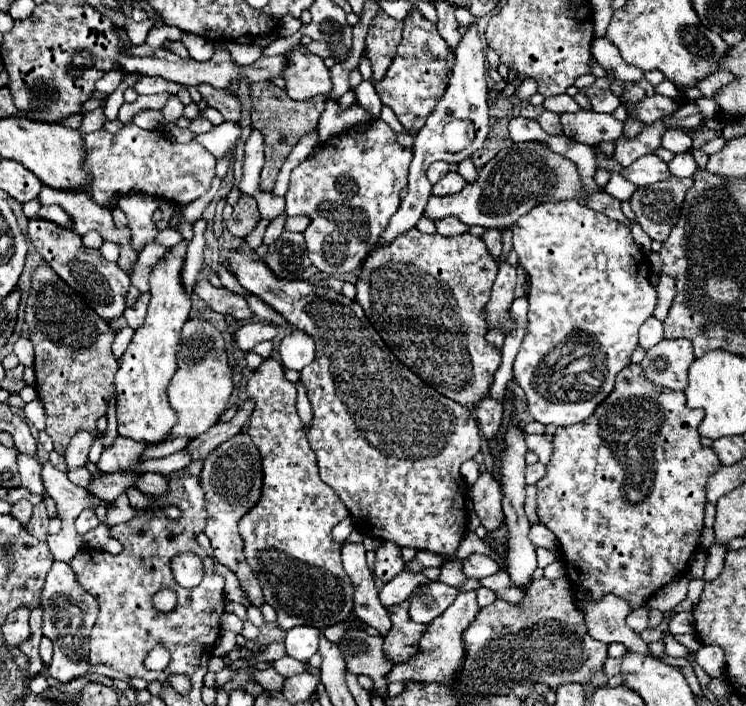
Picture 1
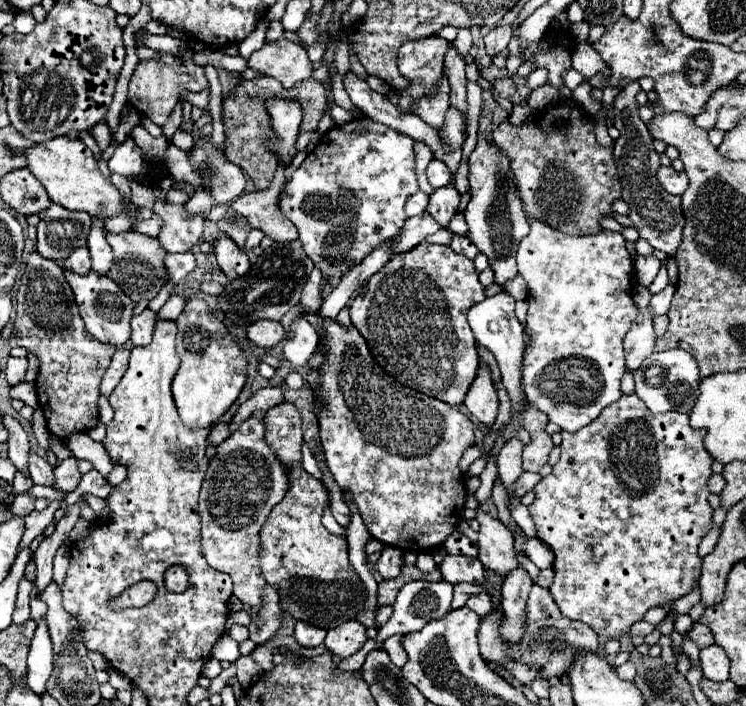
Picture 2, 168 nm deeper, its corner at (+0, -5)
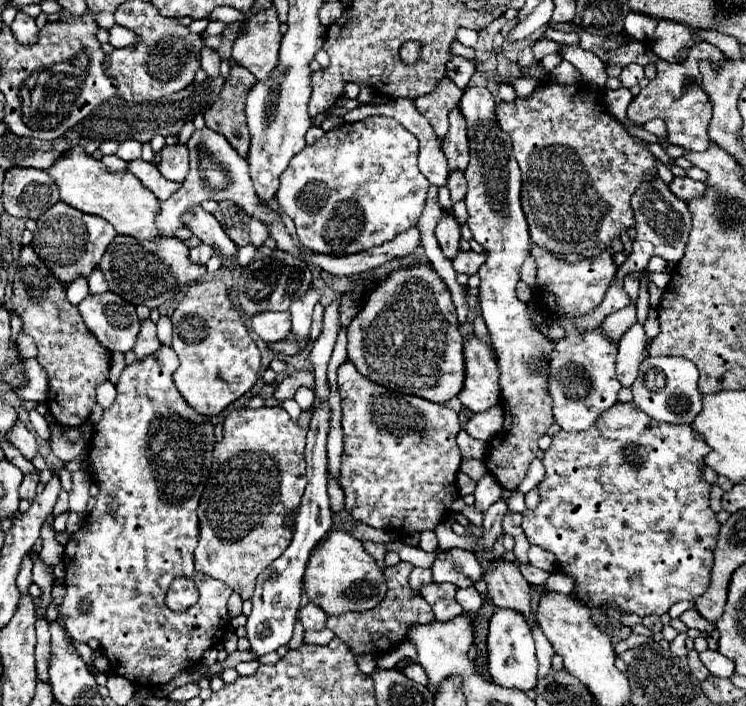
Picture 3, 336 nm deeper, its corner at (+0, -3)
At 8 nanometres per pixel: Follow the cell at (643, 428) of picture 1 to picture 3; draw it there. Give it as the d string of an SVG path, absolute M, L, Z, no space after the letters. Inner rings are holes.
M617 402L607 414L601 414L599 422L591 426L587 432L565 432L561 430L559 434L553 436L553 446L545 452L543 464L545 464L545 478L539 482L539 496L541 502L533 510L523 512L523 530L525 536L531 544L541 546L543 550L551 552L557 556L559 572L565 574L575 582L575 588L571 596L585 604L591 610L591 620L597 626L605 626L609 630L621 630L623 624L619 620L613 620L607 616L607 608L617 608L621 614L639 614L639 616L649 616L649 614L665 614L673 604L681 600L695 600L701 596L711 580L711 566L713 566L713 550L717 546L717 536L719 536L719 524L715 520L713 510L709 510L709 484L703 478L703 458L707 456L709 446L703 440L701 434L695 434L695 430L689 424L667 424L659 422L655 418L647 418L635 402Z

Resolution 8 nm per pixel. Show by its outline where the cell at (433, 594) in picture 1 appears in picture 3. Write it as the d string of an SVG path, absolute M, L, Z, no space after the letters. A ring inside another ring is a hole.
M415 568L415 570L411 572L411 576L409 576L409 584L411 584L411 590L413 590L415 594L419 594L423 586L433 584L431 570L429 570L429 568Z

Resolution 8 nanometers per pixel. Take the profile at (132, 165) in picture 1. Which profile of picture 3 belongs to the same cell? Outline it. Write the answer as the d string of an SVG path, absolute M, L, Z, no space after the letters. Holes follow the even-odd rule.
M125 140L119 144L119 150L117 150L117 156L125 162L131 162L135 158L141 156L141 142L137 140Z

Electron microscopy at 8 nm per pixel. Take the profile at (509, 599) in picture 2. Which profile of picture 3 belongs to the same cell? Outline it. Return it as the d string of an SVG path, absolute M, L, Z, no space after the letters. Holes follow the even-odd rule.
M499 608L489 622L487 636L489 650L489 674L501 686L515 686L519 690L533 690L537 684L537 656L531 626L523 614L511 608Z

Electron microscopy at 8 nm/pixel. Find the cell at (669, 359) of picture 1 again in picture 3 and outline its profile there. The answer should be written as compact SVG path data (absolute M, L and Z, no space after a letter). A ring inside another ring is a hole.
M649 356L641 362L637 380L631 386L633 402L651 418L669 424L691 424L701 410L701 392L697 386L697 366L681 356Z

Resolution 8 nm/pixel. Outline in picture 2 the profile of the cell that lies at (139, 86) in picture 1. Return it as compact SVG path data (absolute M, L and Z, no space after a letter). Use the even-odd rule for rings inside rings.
M205 88L203 92L183 92L181 98L185 98L191 106L197 106L197 108L207 108L209 106L209 88Z

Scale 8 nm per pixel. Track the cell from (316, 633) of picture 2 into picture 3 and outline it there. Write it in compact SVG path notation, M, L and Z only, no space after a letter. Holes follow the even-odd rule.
M309 602L305 608L299 610L299 620L305 630L323 630L327 616L319 608L315 608L315 604Z

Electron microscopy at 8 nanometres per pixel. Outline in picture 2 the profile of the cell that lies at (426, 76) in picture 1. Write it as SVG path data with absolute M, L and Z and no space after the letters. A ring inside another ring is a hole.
M441 36L405 42L397 52L397 66L399 72L413 84L403 92L391 90L387 98L403 110L409 110L417 98L431 94L441 78L443 52L447 52L447 44L449 42Z

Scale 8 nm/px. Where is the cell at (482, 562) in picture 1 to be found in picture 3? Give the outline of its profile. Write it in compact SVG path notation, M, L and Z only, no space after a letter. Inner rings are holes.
M451 548L447 552L441 552L433 562L431 572L437 584L451 582L459 588L469 588L483 576L483 568L477 562L475 554L461 548Z

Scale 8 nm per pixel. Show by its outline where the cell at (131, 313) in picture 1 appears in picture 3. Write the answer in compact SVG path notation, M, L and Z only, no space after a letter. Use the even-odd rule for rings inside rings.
M149 318L147 320L141 320L141 332L137 336L137 342L135 342L135 348L133 352L137 354L137 358L145 358L147 354L159 350L161 342L157 338L157 330L155 330L155 322L151 322Z

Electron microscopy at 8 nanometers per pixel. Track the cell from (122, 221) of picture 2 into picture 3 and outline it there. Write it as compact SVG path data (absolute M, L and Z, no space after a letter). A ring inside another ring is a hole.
M57 202L47 210L47 214L37 220L31 246L61 282L71 282L75 276L91 274L115 236L115 228L105 218L83 214L81 210L75 210L65 202Z

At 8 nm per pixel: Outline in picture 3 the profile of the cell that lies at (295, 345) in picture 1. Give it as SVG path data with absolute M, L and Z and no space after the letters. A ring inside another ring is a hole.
M307 290L307 294L303 294L303 298L295 300L291 304L291 320L293 320L293 328L291 332L295 334L297 340L307 342L309 340L309 330L311 330L311 312L313 306L319 302L319 292L317 290Z

